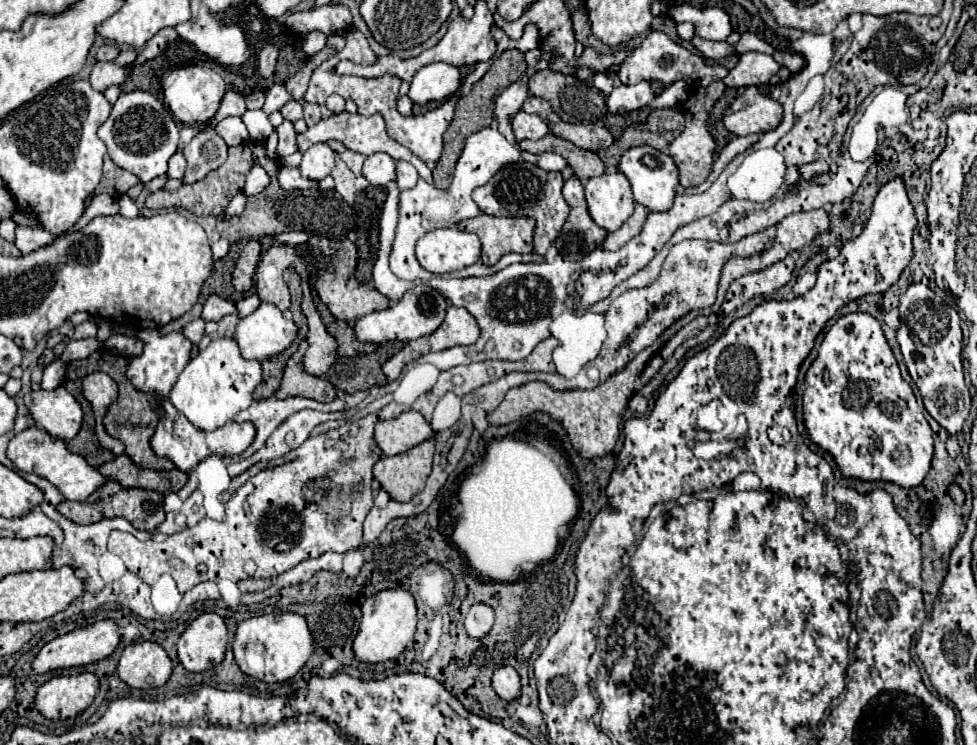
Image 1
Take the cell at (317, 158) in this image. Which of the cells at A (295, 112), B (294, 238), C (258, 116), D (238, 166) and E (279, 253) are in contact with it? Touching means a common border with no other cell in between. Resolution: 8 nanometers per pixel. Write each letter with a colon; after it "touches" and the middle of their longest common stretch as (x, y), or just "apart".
A: apart
B: apart
C: apart
D: apart
E: apart

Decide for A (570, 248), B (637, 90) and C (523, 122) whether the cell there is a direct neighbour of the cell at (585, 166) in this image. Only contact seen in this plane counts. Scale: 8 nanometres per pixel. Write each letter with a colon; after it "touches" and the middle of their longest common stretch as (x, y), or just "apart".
A: touches (578, 179)
B: apart
C: touches (534, 139)

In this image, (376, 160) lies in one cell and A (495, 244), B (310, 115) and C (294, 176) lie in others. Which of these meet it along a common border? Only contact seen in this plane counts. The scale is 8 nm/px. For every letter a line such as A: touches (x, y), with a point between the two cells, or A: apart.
A: apart
B: apart
C: apart

